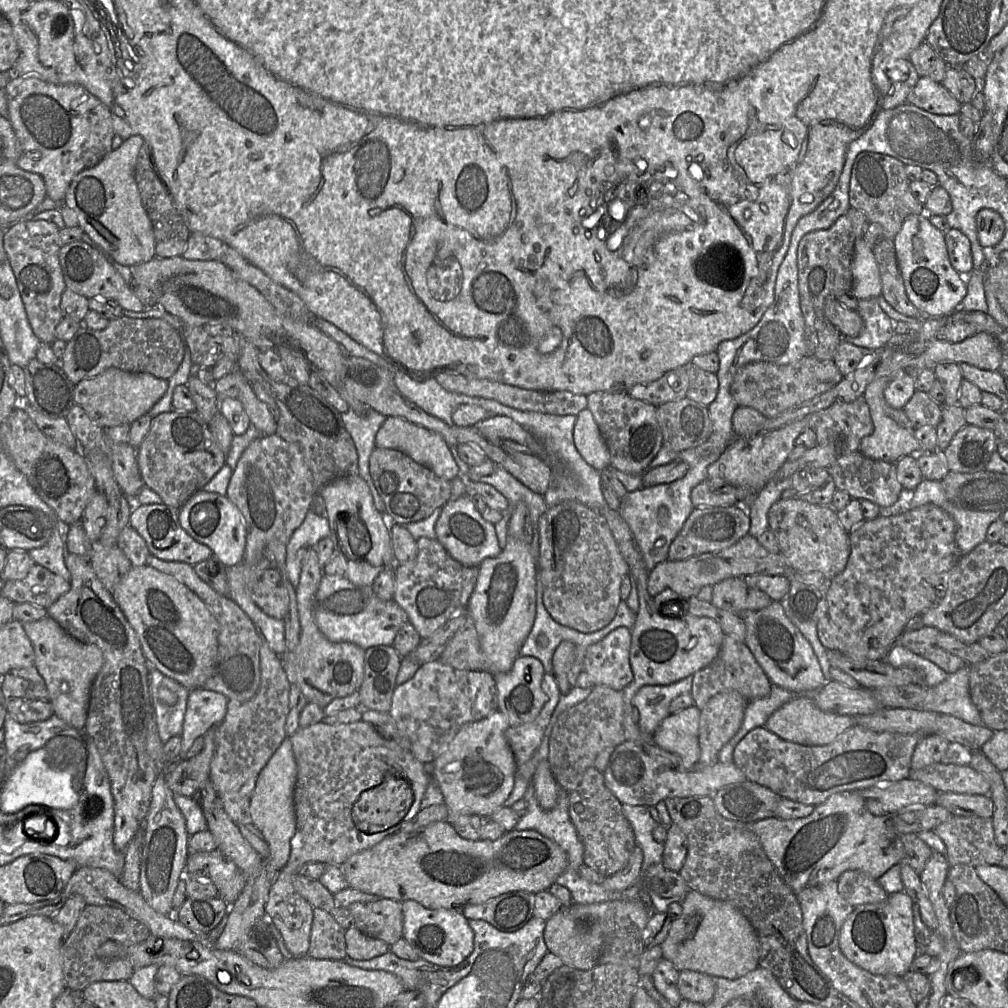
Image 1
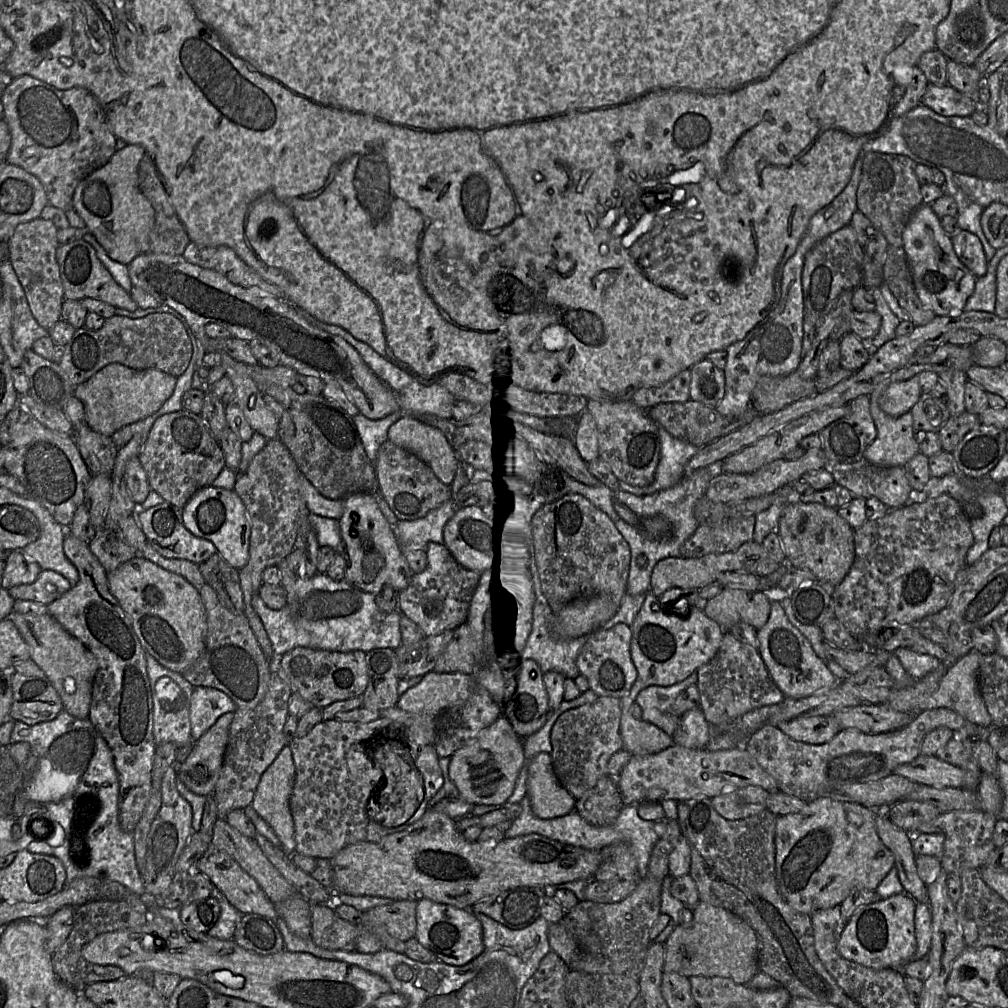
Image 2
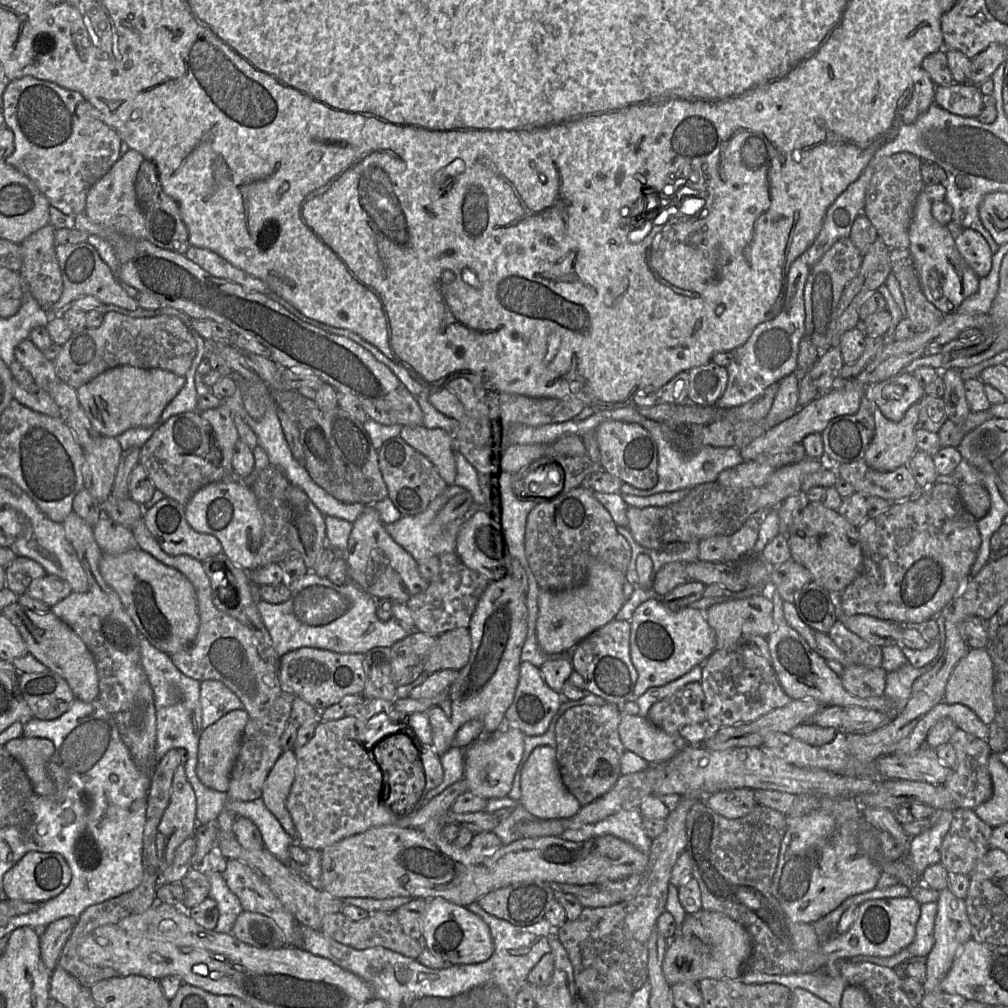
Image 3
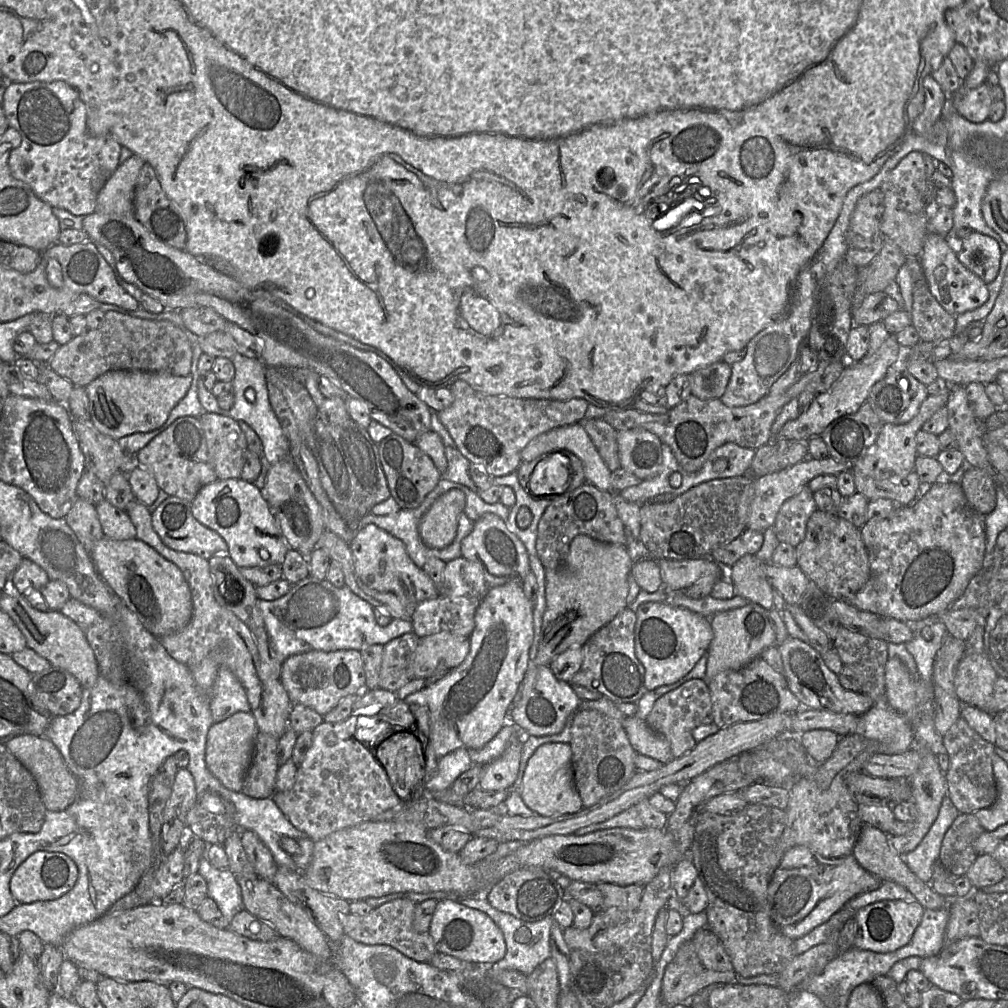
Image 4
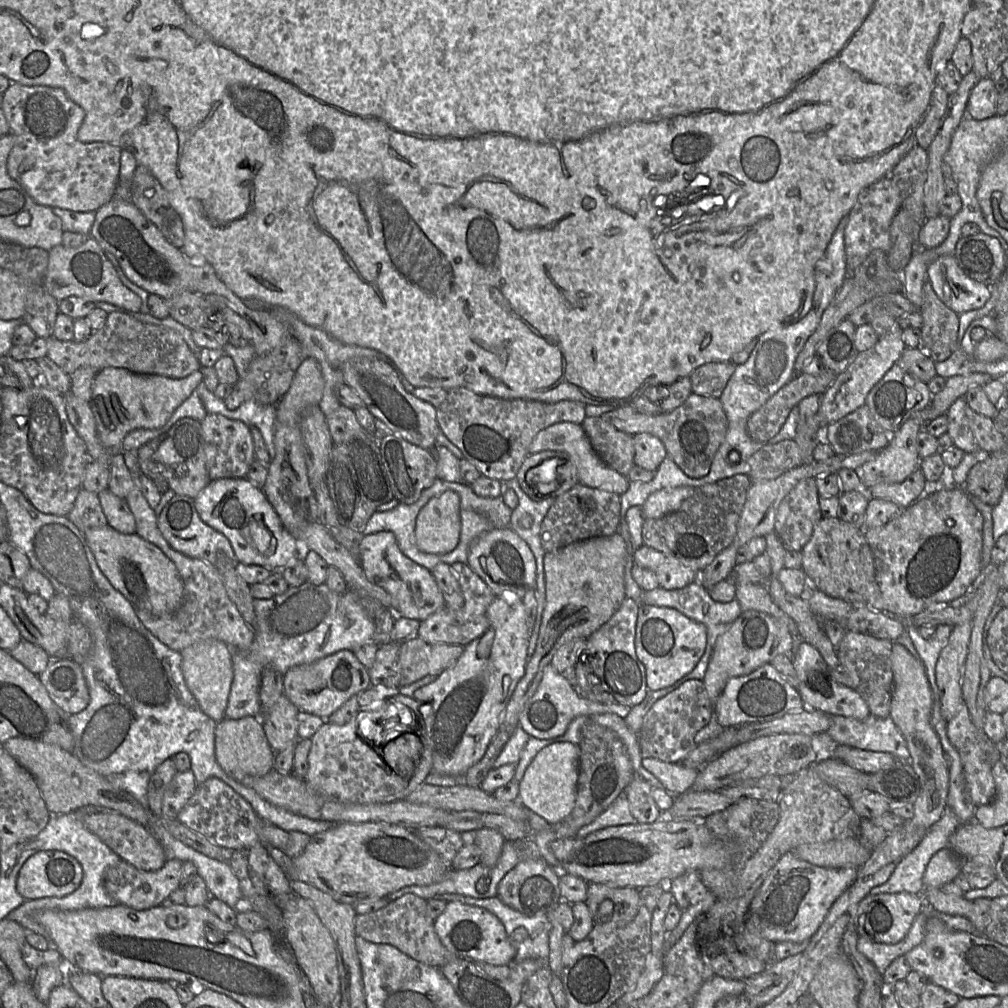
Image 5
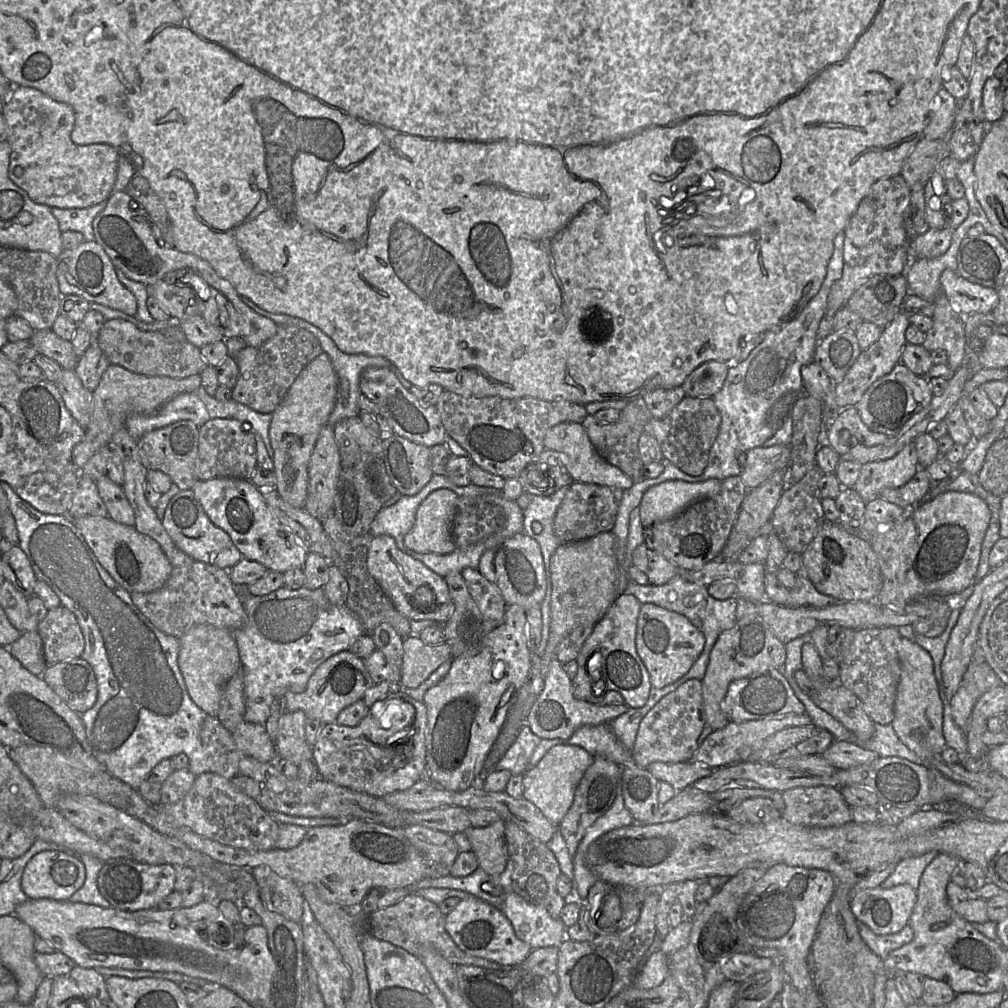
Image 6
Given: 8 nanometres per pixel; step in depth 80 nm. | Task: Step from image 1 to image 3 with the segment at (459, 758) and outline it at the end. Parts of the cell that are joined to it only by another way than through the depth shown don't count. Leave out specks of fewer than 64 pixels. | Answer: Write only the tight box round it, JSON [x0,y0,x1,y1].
[464,723,524,800]

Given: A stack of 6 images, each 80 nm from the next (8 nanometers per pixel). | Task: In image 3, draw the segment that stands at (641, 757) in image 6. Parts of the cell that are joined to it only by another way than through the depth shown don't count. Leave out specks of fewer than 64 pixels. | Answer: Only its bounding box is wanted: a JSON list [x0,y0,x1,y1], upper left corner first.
[648,682,706,750]

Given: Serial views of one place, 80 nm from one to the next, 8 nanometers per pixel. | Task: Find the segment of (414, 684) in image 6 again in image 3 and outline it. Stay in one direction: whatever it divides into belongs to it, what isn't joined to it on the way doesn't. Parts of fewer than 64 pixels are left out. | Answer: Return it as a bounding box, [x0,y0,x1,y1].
[422,628,471,675]

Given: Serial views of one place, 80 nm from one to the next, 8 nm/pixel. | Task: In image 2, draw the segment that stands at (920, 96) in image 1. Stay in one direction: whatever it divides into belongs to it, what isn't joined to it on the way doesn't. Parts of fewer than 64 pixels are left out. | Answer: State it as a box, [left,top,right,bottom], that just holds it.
[921,83,979,117]

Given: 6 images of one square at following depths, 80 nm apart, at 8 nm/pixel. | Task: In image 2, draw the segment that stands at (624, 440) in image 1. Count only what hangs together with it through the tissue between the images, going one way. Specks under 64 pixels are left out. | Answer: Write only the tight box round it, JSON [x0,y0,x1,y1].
[588,399,660,487]

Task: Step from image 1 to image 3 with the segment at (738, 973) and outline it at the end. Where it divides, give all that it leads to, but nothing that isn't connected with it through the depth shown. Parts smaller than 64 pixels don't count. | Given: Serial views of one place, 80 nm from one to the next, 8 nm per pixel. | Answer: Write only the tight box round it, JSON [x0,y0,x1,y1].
[662,909,752,986]

